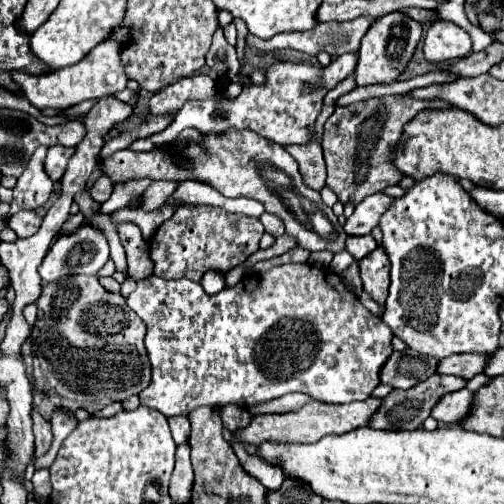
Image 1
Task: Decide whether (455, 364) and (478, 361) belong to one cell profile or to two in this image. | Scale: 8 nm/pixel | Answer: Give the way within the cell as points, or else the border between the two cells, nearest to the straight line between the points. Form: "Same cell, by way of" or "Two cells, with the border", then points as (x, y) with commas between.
Same cell, by way of (466, 358)

